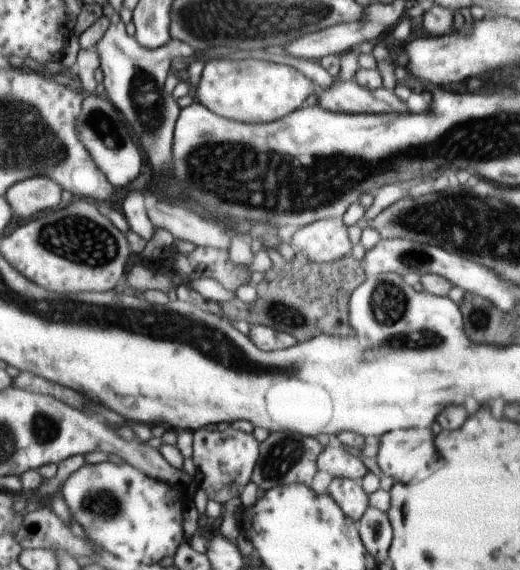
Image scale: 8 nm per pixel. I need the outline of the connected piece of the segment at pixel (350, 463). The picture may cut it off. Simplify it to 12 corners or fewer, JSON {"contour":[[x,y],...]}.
{"contour":[[332,440],[319,469],[334,478],[359,482],[367,474],[354,450]]}

